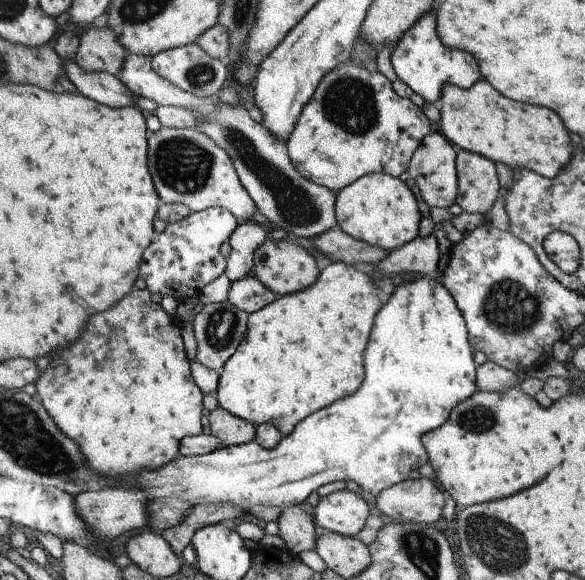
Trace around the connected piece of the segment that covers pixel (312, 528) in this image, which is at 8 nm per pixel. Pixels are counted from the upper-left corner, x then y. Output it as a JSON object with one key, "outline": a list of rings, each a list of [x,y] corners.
{"outline":[[[300,505],[287,506],[281,509],[279,519],[279,536],[284,539],[286,548],[295,555],[315,548],[317,539],[315,520]]]}

